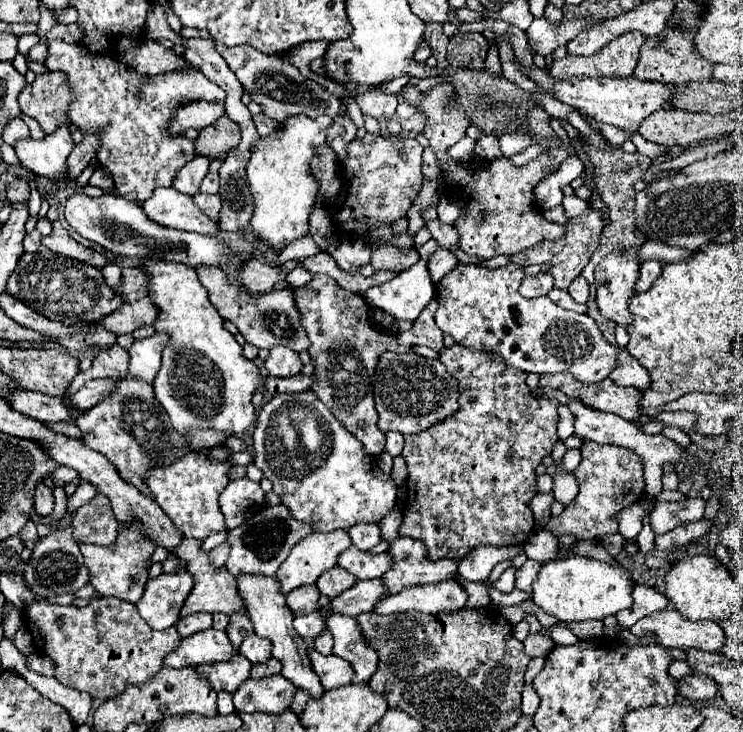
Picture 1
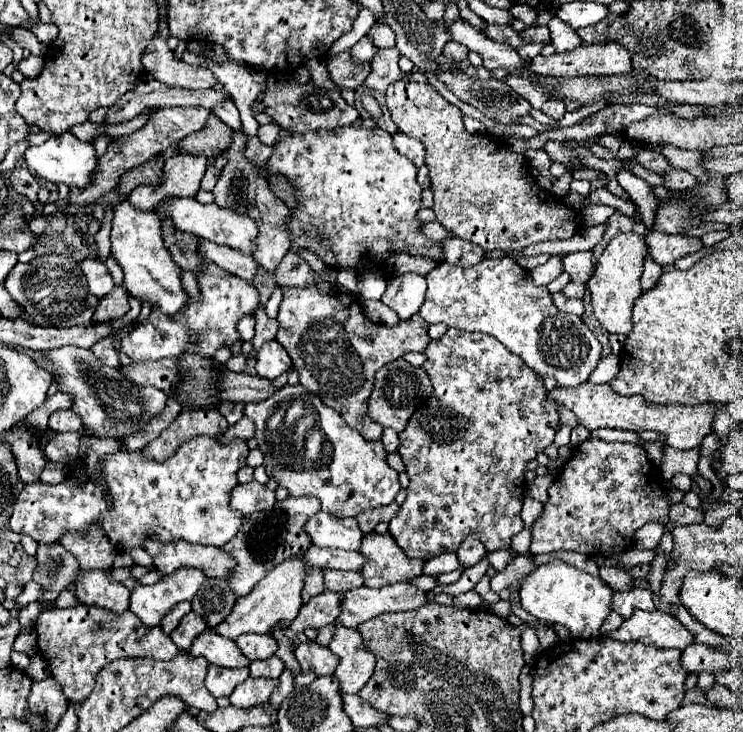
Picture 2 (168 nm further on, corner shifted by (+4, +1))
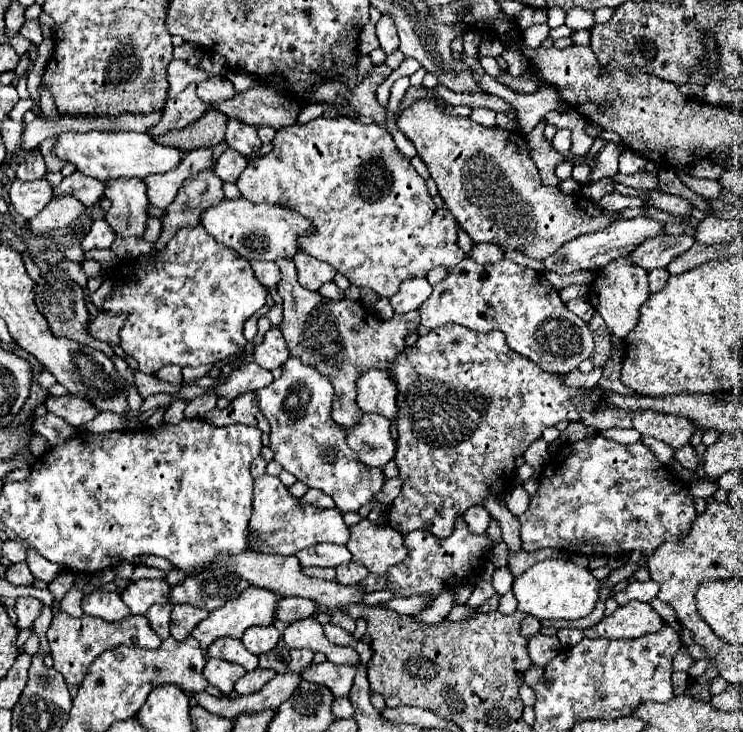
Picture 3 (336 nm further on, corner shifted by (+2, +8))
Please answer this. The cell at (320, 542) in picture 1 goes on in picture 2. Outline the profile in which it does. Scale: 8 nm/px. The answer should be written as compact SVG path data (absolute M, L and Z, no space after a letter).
M294 556L280 566L276 566L270 574L266 574L246 598L238 598L234 610L212 630L218 632L220 636L226 636L230 640L236 640L240 634L246 632L256 632L256 634L268 634L274 632L276 628L288 626L296 616L302 606L302 586L304 586L304 576L308 572L308 564L304 562L304 556Z

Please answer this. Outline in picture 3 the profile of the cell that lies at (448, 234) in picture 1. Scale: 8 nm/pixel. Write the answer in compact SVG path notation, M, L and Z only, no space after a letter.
M474 243L468 257L474 259L476 263L496 263L504 257L504 251L494 243Z

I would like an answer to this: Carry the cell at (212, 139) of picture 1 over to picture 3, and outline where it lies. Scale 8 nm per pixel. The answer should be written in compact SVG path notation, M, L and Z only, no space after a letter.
M208 109L196 123L180 129L170 131L168 135L156 137L160 145L176 147L180 151L194 151L194 149L210 149L224 141L228 117L216 109Z

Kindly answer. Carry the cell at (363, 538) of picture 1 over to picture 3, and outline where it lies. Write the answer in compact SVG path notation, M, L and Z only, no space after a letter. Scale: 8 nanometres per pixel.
M262 475L254 479L254 513L250 519L250 529L254 529L260 535L258 547L252 549L278 555L294 555L300 549L318 543L346 545L350 539L350 527L344 523L342 513L336 511L336 507L332 509L320 509L314 505L300 507L298 499L294 499L282 485L282 481L272 475Z

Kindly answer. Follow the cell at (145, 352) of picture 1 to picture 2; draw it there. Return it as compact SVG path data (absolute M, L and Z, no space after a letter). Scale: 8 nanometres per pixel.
M202 258L194 276L198 278L198 288L202 292L198 298L188 296L186 306L182 306L182 310L178 310L178 314L174 316L162 314L158 306L154 306L146 322L134 328L126 338L122 338L120 350L130 360L160 360L182 356L186 352L210 358L218 348L232 346L240 340L240 334L236 330L238 320L254 314L254 310L260 306L260 294L256 286L222 270L220 266L214 266L214 262L210 262L208 258Z

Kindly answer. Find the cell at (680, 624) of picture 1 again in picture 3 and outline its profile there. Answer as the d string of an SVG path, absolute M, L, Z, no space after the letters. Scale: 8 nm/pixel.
M632 601L618 607L614 615L604 617L598 625L584 629L584 635L604 639L634 639L660 629L664 629L664 619L652 609L652 605Z

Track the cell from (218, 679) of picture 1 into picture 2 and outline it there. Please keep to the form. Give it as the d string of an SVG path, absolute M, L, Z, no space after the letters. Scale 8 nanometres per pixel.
M214 664L208 666L208 674L204 686L212 696L230 696L238 684L242 684L250 676L248 668L218 668Z

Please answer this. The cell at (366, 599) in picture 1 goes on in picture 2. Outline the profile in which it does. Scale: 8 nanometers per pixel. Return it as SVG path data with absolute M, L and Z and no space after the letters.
M324 592L318 594L314 598L310 598L310 602L306 602L300 612L298 618L288 626L292 632L304 632L306 628L322 628L330 622L334 622L338 618L340 612L340 600L342 596L336 592Z

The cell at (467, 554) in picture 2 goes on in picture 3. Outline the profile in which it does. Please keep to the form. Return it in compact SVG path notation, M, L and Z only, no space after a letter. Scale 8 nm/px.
M476 505L476 507L470 507L466 513L464 513L464 521L468 523L468 529L470 533L476 533L476 535L484 535L486 529L488 529L488 523L490 523L490 513Z

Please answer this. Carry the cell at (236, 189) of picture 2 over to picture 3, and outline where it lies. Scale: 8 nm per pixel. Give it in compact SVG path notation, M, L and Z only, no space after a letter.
M278 259L276 265L280 267L280 285L278 285L278 295L282 297L282 309L284 309L284 319L280 323L280 331L288 343L288 349L292 353L292 357L298 357L304 365L314 367L316 371L320 371L320 375L328 375L332 387L334 387L334 405L332 405L332 419L338 425L344 427L356 427L364 415L364 411L360 411L360 407L356 405L356 381L360 375L364 375L366 371L370 371L372 367L376 369L388 369L390 363L396 361L396 357L406 349L404 339L410 333L418 333L418 325L420 325L420 315L418 311L410 311L406 315L394 315L392 319L384 321L378 319L372 311L368 311L362 303L352 301L352 299L340 299L340 301L332 301L322 297L316 291L308 291L304 289L298 279L296 279L296 267L290 259Z

